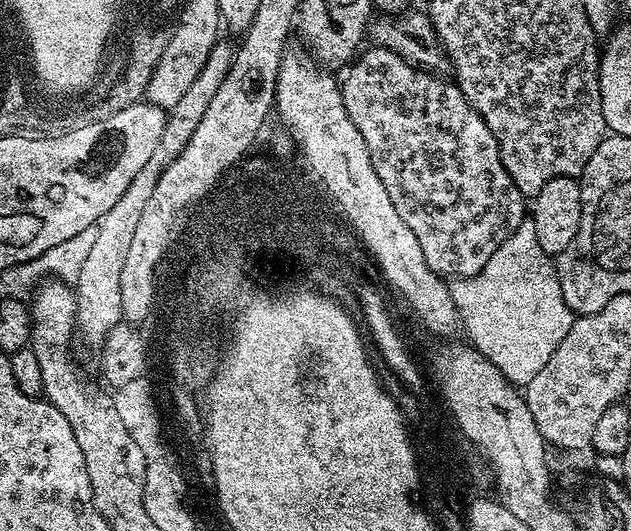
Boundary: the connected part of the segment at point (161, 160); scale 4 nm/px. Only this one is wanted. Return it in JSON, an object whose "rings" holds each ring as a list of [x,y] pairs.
{"rings":[[[225,38],[218,39],[217,44],[207,54],[207,63],[203,65],[203,70],[199,70],[199,78],[195,78],[194,84],[183,93],[183,98],[175,102],[175,106],[168,109],[165,117],[165,133],[159,140],[159,146],[155,146],[151,159],[144,164],[139,174],[135,174],[135,179],[127,190],[123,190],[123,198],[103,214],[103,218],[97,223],[97,235],[92,243],[88,257],[84,259],[77,274],[75,291],[77,293],[77,332],[93,346],[99,346],[105,340],[105,336],[116,324],[122,323],[121,303],[119,302],[119,281],[123,274],[123,261],[127,258],[131,241],[135,234],[135,229],[139,218],[143,215],[143,206],[147,206],[147,198],[151,198],[152,192],[162,172],[187,146],[191,134],[199,126],[203,114],[207,114],[207,106],[211,98],[219,91],[219,86],[223,86],[223,78],[227,78],[227,72],[231,70],[234,45],[229,45]]]}

